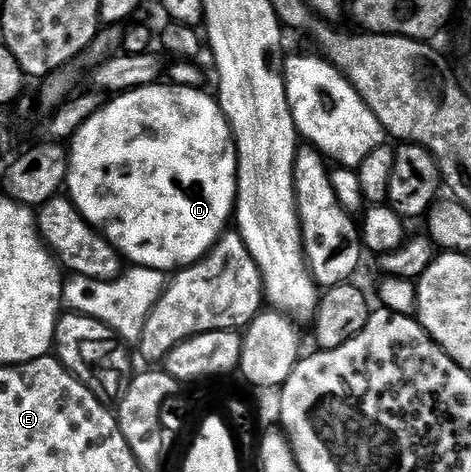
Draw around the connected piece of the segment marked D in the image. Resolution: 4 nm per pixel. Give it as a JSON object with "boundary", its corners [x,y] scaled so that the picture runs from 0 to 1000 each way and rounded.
{"boundary":[[[342,172],[318,184],[295,184],[248,199],[231,208],[212,235],[193,244],[183,265],[174,265],[153,288],[144,324],[140,413],[170,445],[178,466],[219,494],[274,559],[350,578],[372,578],[406,566],[431,540],[442,538],[467,500],[478,496],[482,481],[476,479],[488,472],[501,445],[501,299],[493,290],[493,267],[484,263],[465,216],[452,203],[448,210],[425,184],[376,184]]]}

